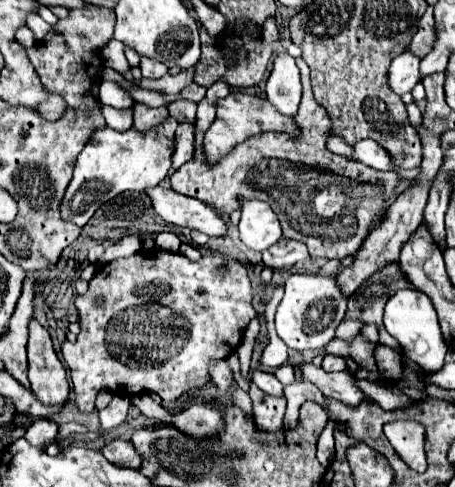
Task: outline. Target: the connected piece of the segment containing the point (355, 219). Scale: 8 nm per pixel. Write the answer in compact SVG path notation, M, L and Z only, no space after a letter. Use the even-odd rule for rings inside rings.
M296 58L296 66L300 68L300 76L302 76L302 102L300 102L300 108L294 116L294 122L300 128L298 136L290 136L286 132L260 132L260 134L250 136L246 142L234 146L228 156L220 158L218 164L208 166L200 132L206 132L210 128L210 124L214 122L214 108L216 108L216 102L220 100L220 96L230 94L230 86L226 86L226 82L216 82L214 86L208 88L206 98L198 104L198 116L194 122L194 126L196 126L196 156L192 162L184 164L182 168L178 168L170 176L170 186L178 194L198 198L222 214L230 214L230 212L238 210L242 206L242 200L258 198L258 200L270 202L270 206L274 206L278 218L282 218L284 238L292 238L292 240L306 244L312 258L346 258L358 250L366 232L370 230L370 224L372 222L376 222L376 226L380 224L380 220L376 216L378 216L380 208L384 206L384 202L388 202L394 196L394 188L398 184L398 178L394 172L388 172L388 180L386 180L384 172L372 170L372 168L368 168L360 162L352 162L344 156L336 156L326 148L326 140L332 130L332 120L330 120L328 112L322 106L318 106L318 102L314 100L312 86L310 86L310 70L308 70L306 62L302 58ZM264 150L282 150L284 156L282 154L266 156Z

